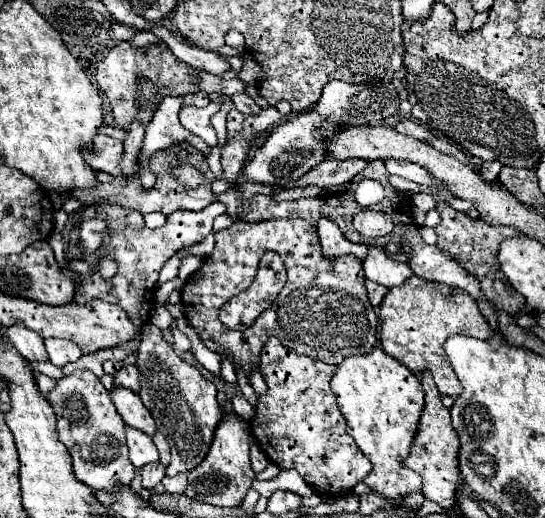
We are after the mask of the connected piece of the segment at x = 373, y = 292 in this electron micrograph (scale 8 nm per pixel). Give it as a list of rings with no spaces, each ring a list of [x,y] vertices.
[[[365,279],[365,289],[367,289],[369,301],[371,301],[373,307],[377,307],[377,305],[381,303],[383,295],[387,293],[387,287],[383,287],[383,285],[379,285],[379,283],[373,283],[373,281],[369,281],[369,279]]]

